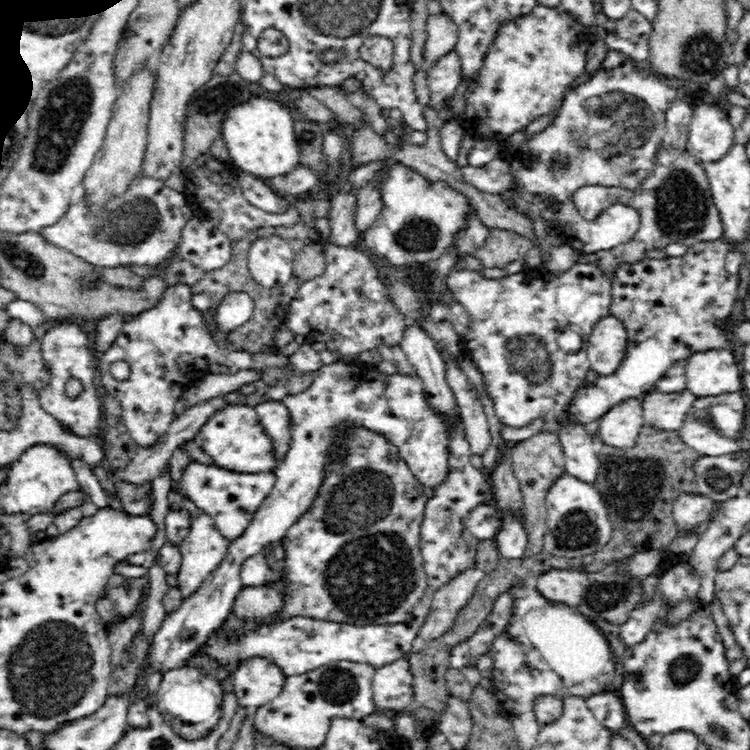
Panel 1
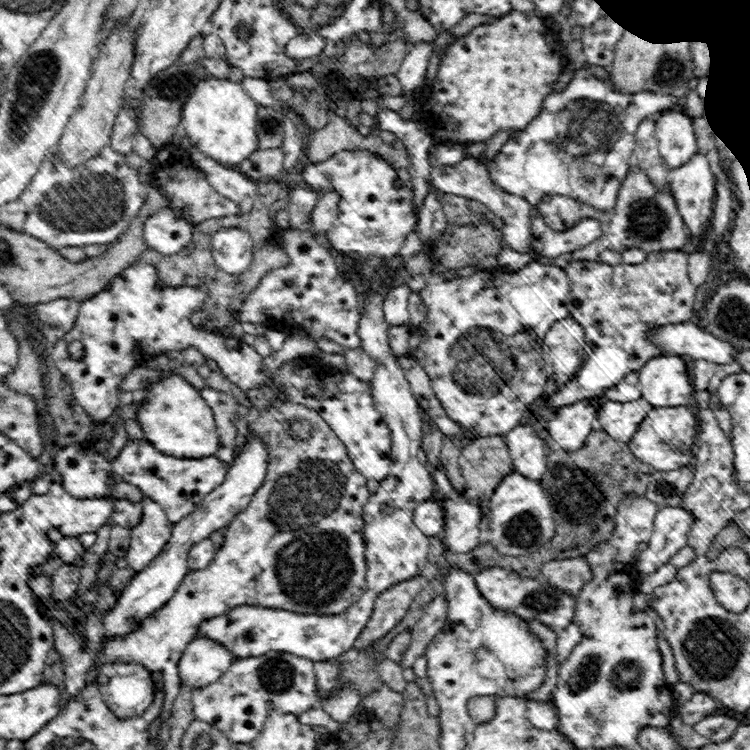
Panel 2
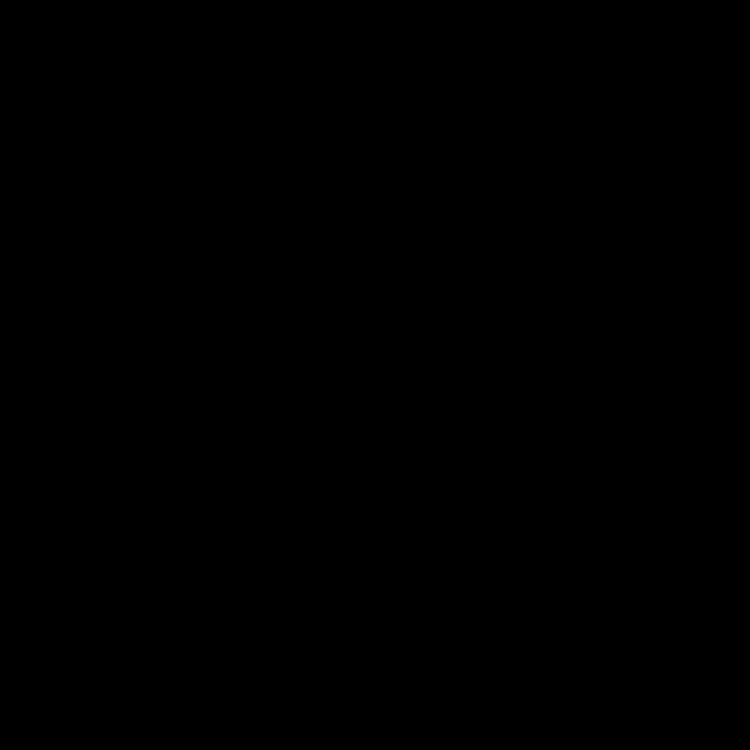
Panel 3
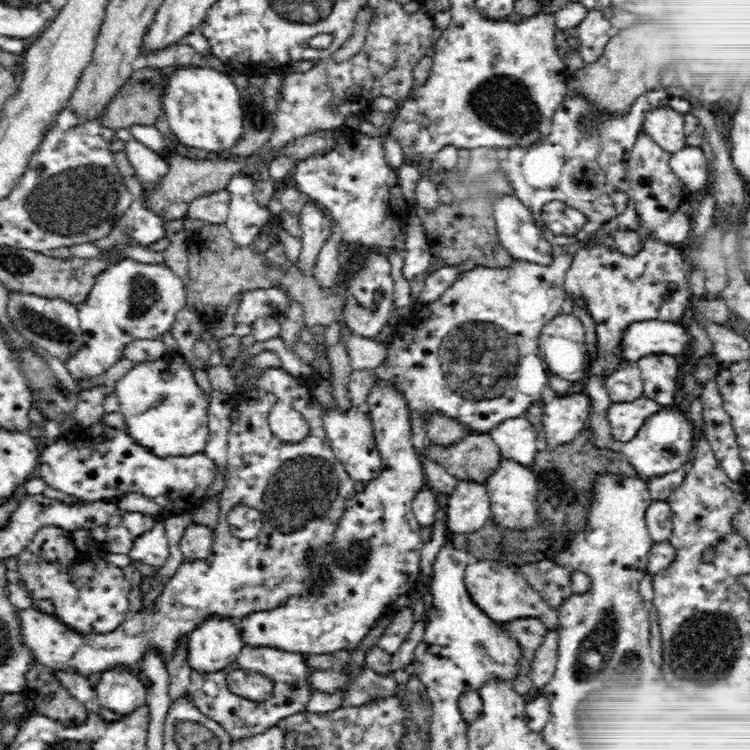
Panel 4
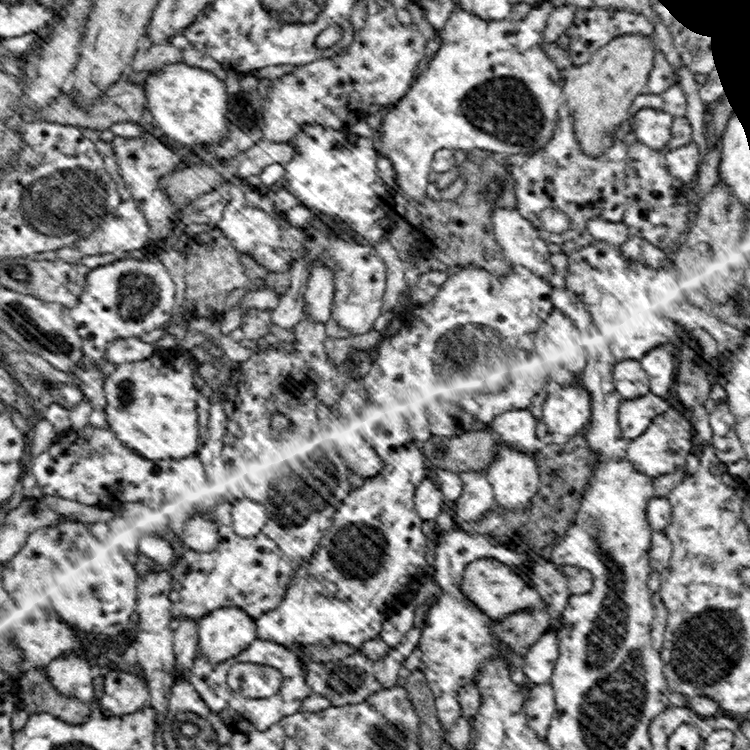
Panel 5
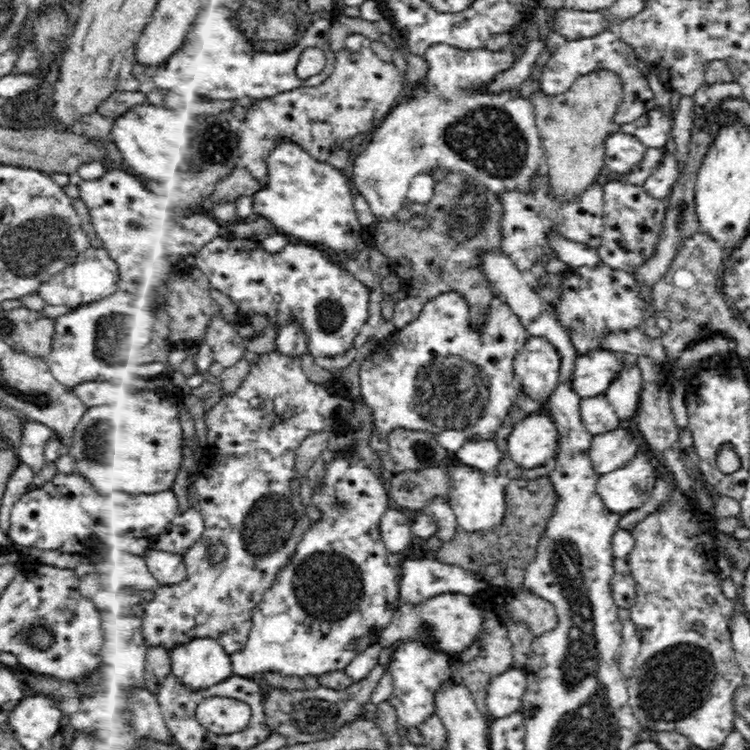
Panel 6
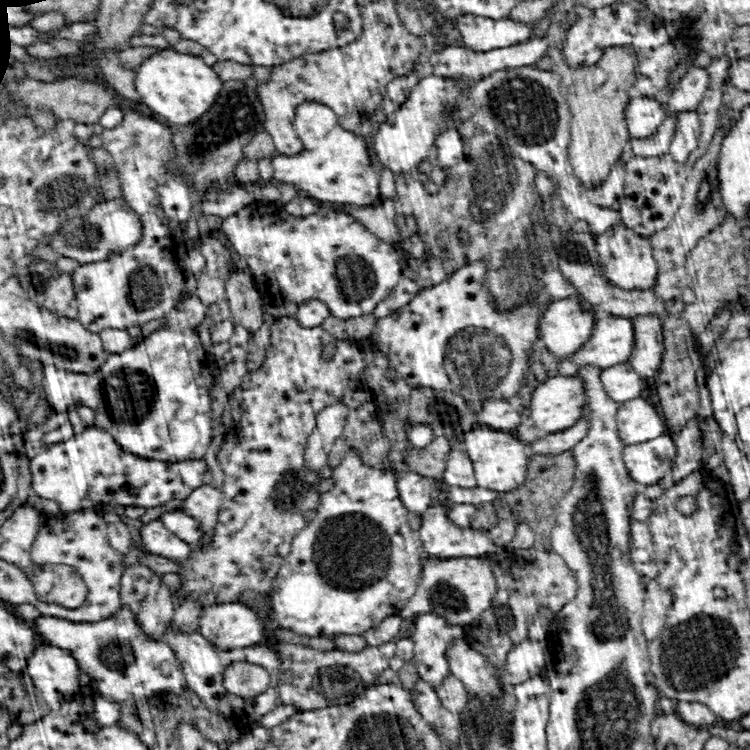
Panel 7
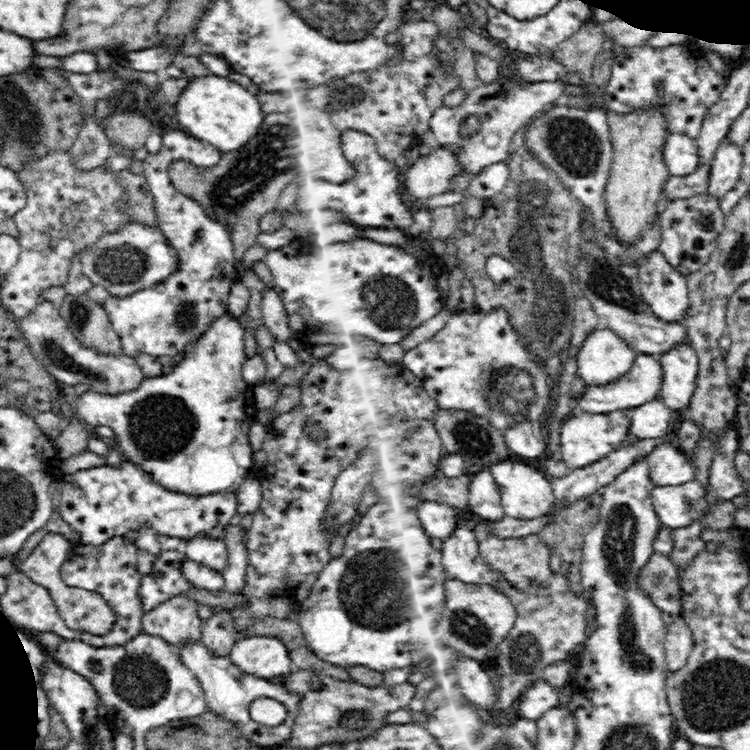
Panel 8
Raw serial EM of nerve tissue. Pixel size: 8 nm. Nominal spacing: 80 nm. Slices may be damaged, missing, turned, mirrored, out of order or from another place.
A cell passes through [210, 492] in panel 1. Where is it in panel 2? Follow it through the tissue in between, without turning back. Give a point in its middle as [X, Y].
[180, 484]

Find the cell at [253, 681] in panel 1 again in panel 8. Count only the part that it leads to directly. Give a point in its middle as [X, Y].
[267, 658]

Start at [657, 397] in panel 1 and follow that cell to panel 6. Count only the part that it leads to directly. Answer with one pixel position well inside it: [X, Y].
[610, 451]

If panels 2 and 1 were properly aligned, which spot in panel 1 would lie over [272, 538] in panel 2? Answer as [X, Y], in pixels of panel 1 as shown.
[325, 547]

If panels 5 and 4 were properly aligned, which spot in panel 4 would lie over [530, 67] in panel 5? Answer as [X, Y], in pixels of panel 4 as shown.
[535, 64]

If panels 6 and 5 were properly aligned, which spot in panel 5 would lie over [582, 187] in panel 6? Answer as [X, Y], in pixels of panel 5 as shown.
[604, 158]

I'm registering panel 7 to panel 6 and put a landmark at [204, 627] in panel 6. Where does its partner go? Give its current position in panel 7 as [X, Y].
[229, 593]

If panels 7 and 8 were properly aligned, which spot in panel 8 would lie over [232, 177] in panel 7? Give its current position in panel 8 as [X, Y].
[277, 211]

